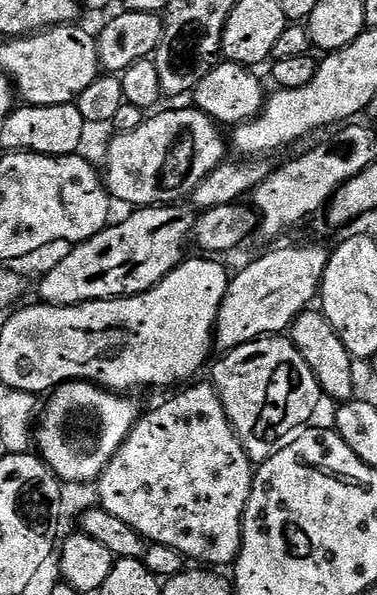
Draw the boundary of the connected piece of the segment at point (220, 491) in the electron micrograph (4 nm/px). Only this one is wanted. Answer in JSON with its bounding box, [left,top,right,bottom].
[95,382,255,566]

